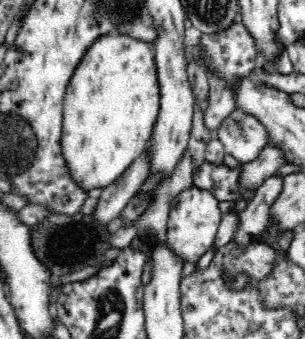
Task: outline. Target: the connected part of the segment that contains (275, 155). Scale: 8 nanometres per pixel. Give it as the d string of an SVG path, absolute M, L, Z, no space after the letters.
M268 144L252 161L240 167L239 186L245 189L253 189L255 192L263 181L270 175L275 175L281 165L285 163L285 155L281 147Z

